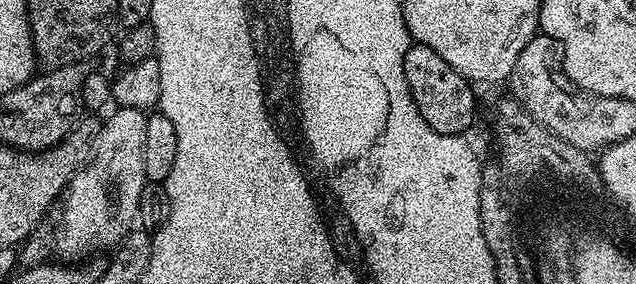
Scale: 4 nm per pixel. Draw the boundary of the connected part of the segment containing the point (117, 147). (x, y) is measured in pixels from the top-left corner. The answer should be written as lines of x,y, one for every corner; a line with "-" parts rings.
115,107
114,113
110,117
105,117
102,120
102,129
100,134
96,138
94,148
90,152
90,156
86,160
86,165
83,168
74,173
74,177
71,178
70,183
67,184
64,195
60,200
60,208
62,204
62,229
58,232
58,237
55,238
54,244
58,247
59,257
62,258
90,258
98,252
101,248
107,248
107,250
113,249
115,246
122,243
122,239
125,238
127,232
131,231
135,227
134,219
138,216
138,207
142,204
142,191
148,188
148,181
146,179
146,171
144,170
144,126
146,125
147,113
140,108
120,108

